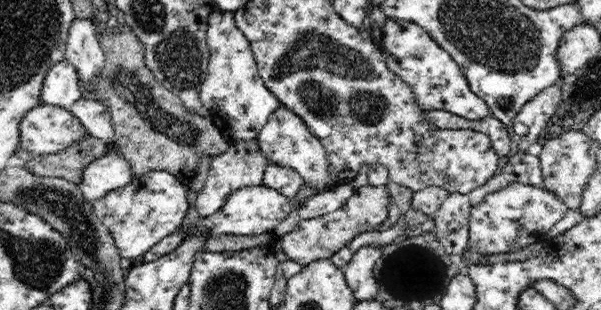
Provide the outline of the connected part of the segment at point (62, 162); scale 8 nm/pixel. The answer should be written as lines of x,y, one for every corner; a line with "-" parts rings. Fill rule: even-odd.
88,135
85,141
73,144
65,151
43,154
25,162
25,170
37,177
62,178
79,184
91,160
101,157
109,149
102,139

